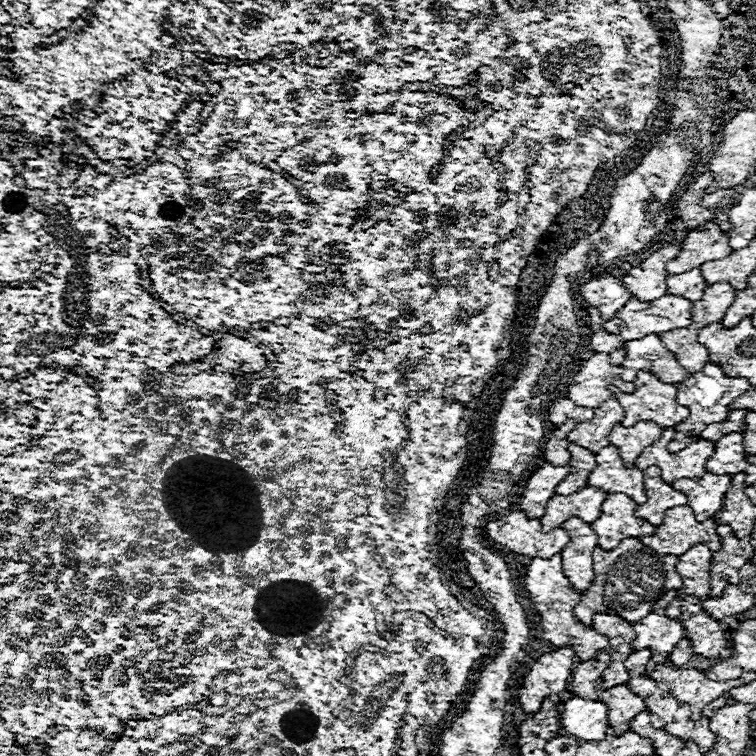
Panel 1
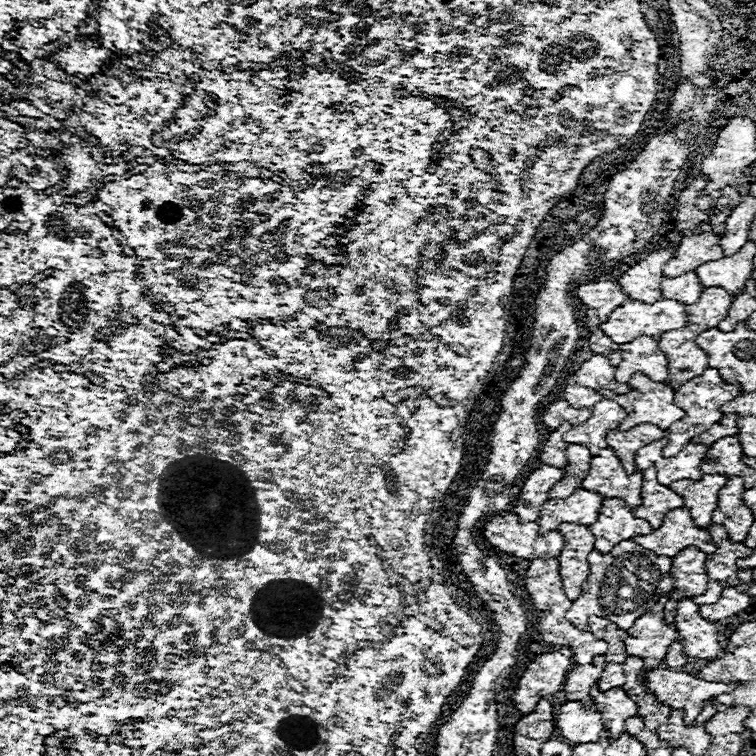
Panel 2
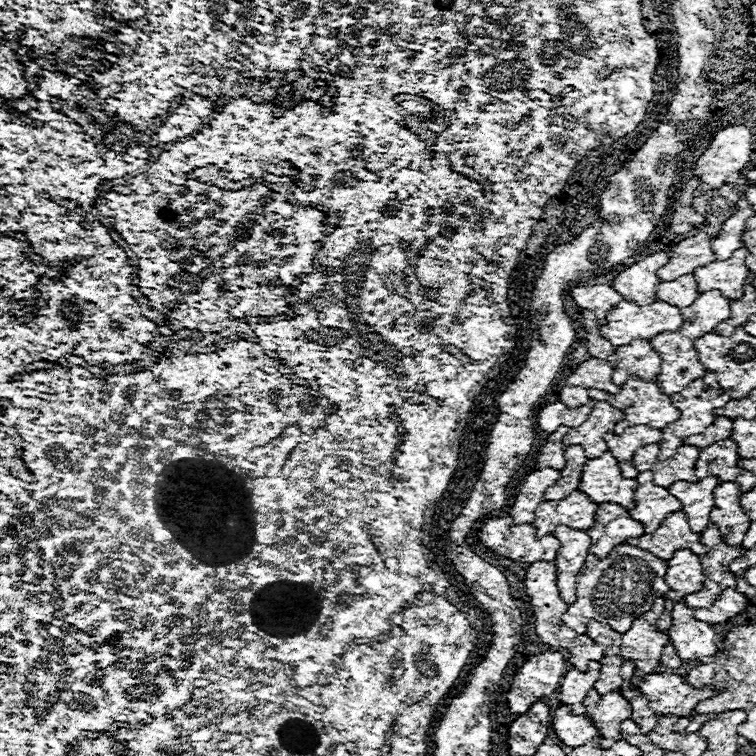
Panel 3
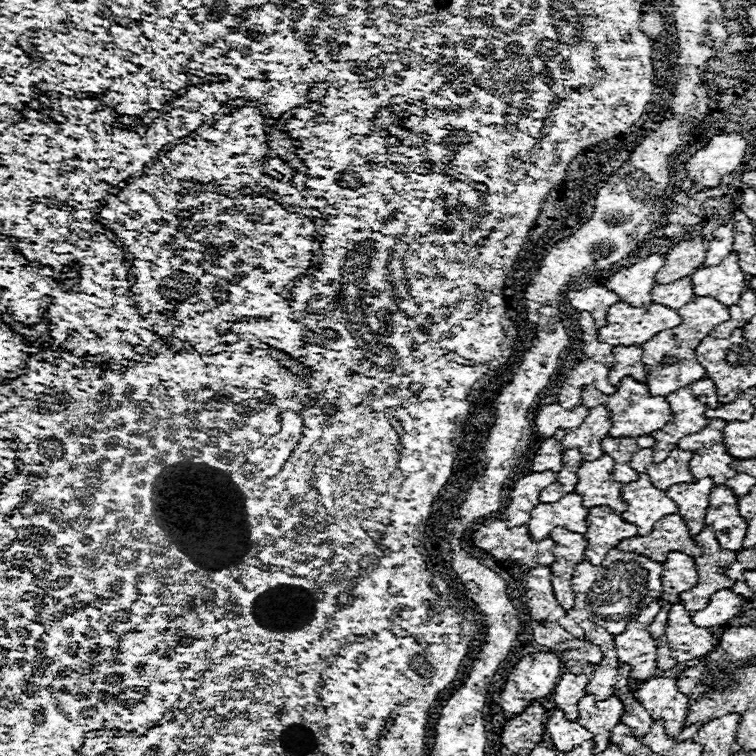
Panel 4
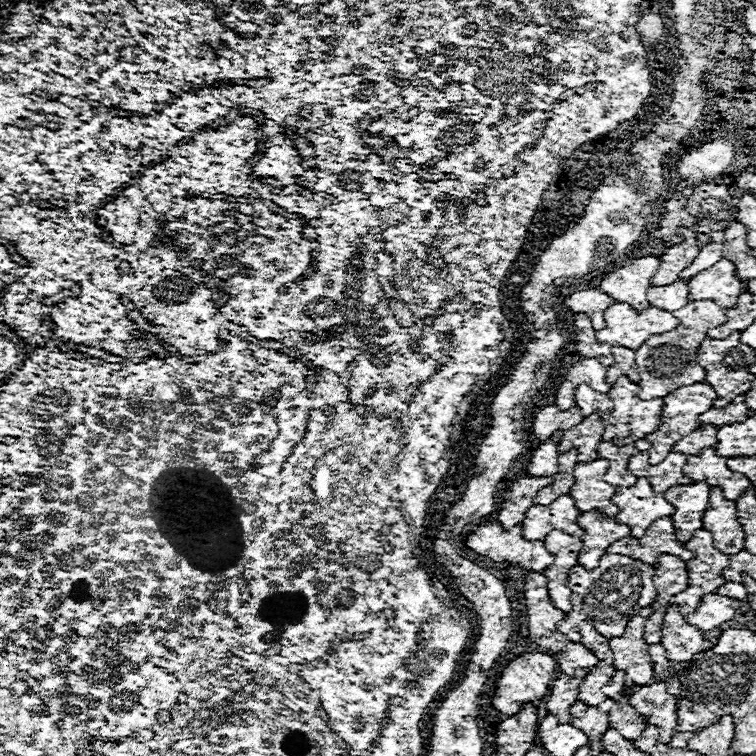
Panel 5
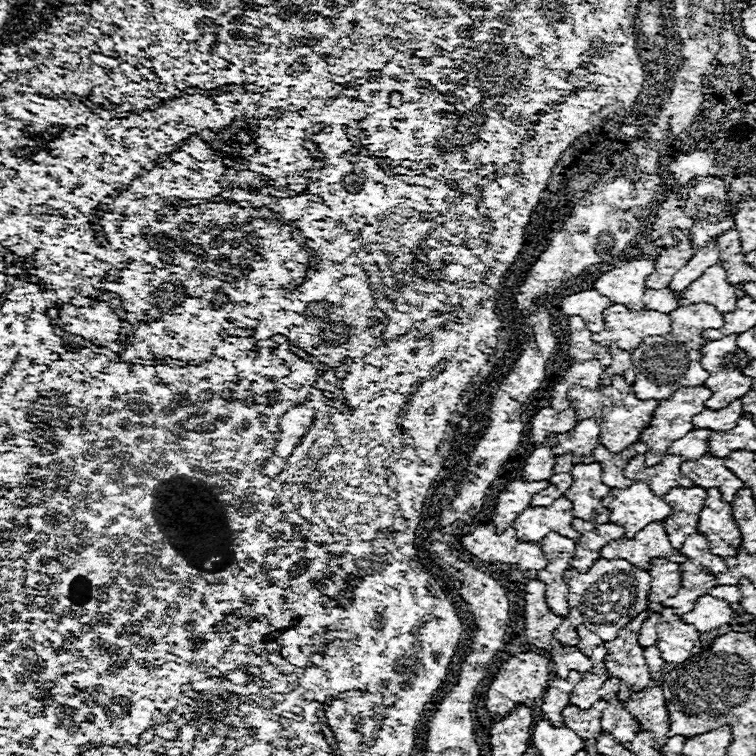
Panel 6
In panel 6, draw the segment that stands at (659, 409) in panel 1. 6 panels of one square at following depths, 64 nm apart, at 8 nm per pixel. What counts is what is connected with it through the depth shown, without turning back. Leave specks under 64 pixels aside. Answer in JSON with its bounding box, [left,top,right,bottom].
[568,376,656,452]

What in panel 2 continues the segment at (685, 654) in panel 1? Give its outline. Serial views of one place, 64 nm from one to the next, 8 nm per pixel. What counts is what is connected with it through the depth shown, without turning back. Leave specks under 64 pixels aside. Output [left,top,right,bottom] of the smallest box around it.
[664,642,688,668]

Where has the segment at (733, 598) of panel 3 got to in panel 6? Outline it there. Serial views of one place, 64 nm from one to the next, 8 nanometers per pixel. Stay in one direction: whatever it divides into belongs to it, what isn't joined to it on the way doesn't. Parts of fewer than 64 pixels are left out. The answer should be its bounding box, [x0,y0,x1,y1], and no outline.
[682,596,732,632]

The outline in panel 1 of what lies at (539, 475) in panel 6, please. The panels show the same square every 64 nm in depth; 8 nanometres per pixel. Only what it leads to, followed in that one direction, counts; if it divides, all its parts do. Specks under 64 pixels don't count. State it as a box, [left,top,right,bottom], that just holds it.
[544,422,576,466]

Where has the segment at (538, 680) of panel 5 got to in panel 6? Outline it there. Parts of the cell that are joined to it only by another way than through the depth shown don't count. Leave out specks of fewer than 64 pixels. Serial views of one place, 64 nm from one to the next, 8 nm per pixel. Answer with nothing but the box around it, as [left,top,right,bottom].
[486,652,552,716]

